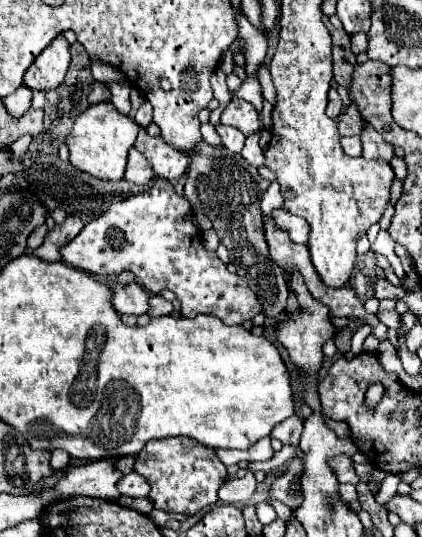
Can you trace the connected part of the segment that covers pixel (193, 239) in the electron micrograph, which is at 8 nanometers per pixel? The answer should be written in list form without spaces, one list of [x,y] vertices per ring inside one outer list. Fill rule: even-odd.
[[[160,179],[154,187],[150,187],[144,193],[138,193],[128,197],[126,201],[114,203],[104,215],[86,223],[84,229],[68,245],[62,245],[60,253],[66,265],[96,273],[96,275],[104,275],[104,277],[118,275],[130,269],[132,273],[136,273],[138,283],[154,295],[158,295],[162,289],[174,291],[182,303],[184,317],[196,317],[198,313],[206,313],[206,315],[216,315],[226,325],[242,325],[244,321],[250,321],[254,315],[262,311],[258,297],[246,285],[246,281],[236,273],[228,273],[226,265],[218,259],[218,255],[204,249],[200,241],[200,231],[192,221],[192,207],[188,199],[178,197],[174,193],[172,183],[164,179]]]

